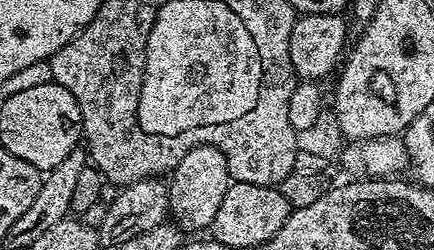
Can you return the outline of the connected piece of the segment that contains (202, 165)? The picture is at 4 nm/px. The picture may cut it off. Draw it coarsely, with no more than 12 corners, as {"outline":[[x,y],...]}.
{"outline":[[216,146],[185,152],[169,175],[170,217],[206,231],[232,181]]}

